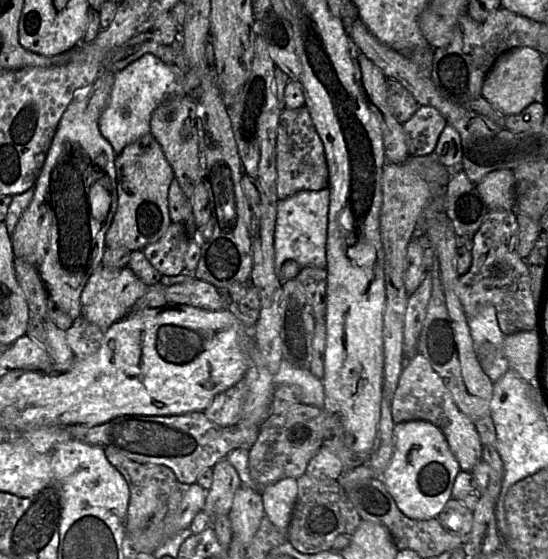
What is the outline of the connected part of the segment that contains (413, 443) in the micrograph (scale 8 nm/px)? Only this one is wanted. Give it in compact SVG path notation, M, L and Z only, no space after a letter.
M411 420L394 426L393 455L380 479L404 515L428 520L436 518L451 498L453 483L460 470L442 431L428 421Z

